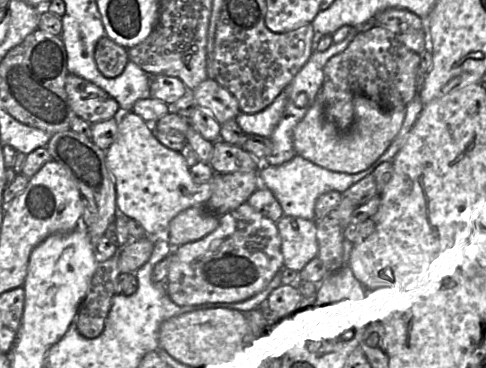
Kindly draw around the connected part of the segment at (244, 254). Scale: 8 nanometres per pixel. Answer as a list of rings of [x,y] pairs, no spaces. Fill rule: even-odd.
[[[243,203],[220,216],[219,226],[204,239],[173,248],[167,292],[178,306],[241,303],[264,291],[283,267],[277,225]]]

